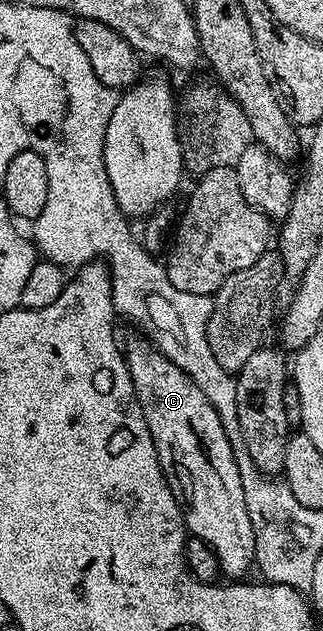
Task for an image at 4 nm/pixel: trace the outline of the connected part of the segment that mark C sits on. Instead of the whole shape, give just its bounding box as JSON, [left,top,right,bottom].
[125,338,257,578]

